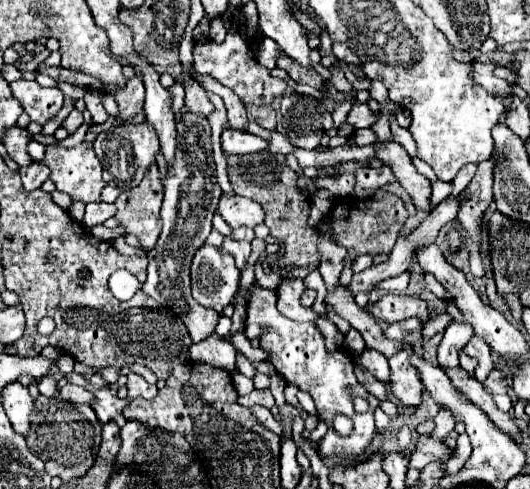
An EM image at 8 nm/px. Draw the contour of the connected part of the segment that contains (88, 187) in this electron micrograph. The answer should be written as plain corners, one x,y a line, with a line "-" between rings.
47,146
41,162
51,168
49,178
55,182
57,190
85,204
101,200
99,194
107,182
101,178
101,162
93,148

